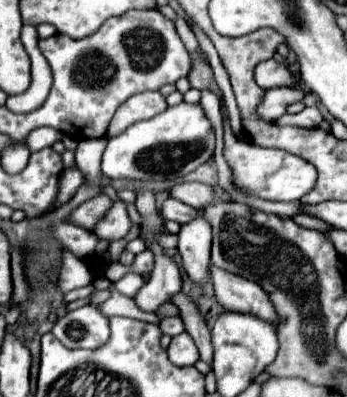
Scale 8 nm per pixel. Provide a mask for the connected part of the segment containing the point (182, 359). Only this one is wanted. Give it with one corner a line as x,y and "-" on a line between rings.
180,333
172,337
172,343
168,347
168,357
174,365
184,367
184,365
194,365
198,361
198,349
188,333

